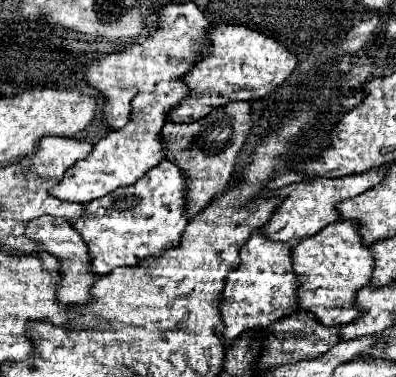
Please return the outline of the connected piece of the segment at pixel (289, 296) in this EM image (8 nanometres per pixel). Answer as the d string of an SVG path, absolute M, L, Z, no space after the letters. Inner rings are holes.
M253 232L251 238L241 246L241 264L227 274L225 288L219 302L219 312L223 318L221 336L233 340L249 330L261 330L275 320L289 316L297 310L297 276L293 274L291 250L293 244L271 242L261 232Z

